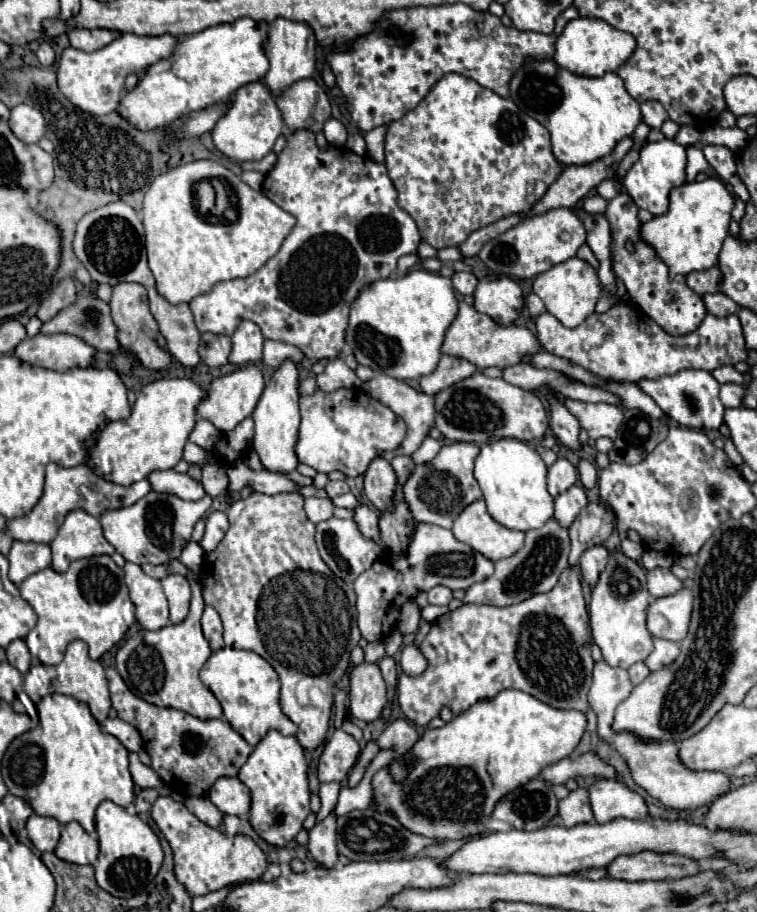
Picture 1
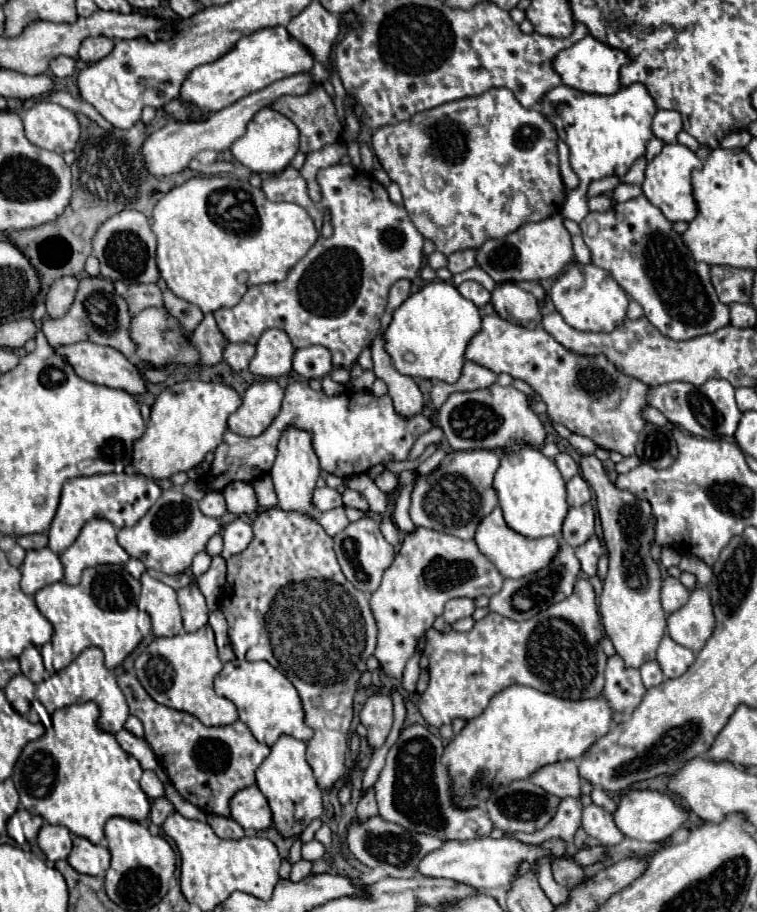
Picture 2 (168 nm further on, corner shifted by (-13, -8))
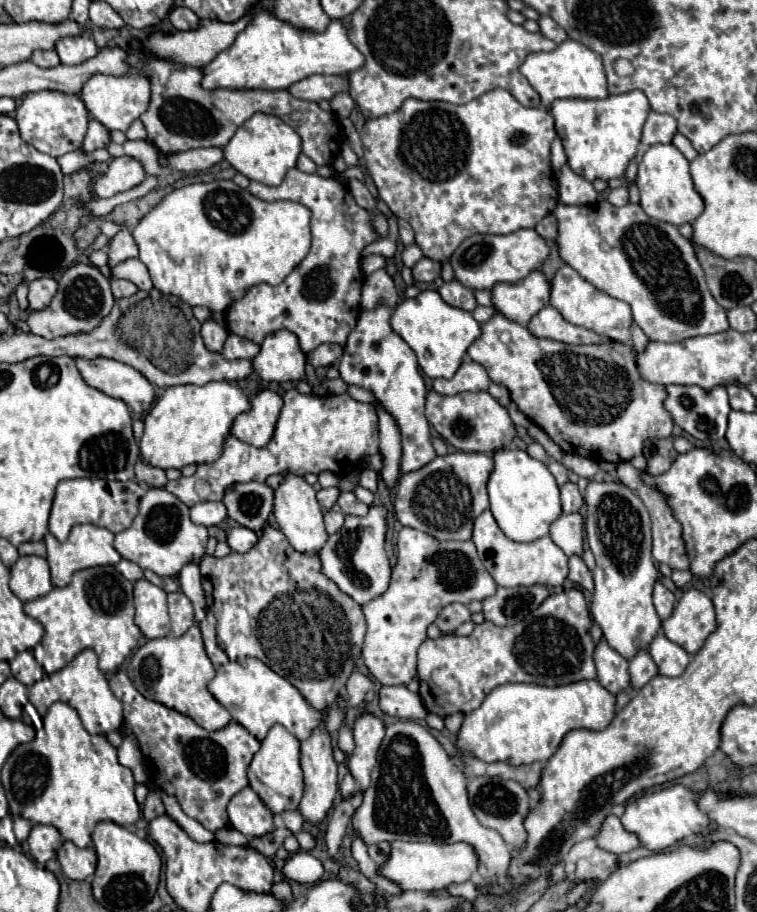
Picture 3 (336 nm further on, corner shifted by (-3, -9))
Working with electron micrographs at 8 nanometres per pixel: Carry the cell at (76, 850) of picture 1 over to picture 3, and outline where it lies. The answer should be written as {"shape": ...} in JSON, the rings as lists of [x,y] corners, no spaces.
{"shape":[[[64,842],[64,846],[58,850],[58,860],[64,874],[72,880],[86,880],[96,870],[96,852],[92,846],[78,848],[72,842]]]}

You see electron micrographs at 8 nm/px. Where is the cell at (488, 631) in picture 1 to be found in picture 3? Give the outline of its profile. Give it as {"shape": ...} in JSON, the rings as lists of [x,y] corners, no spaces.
{"shape":[[[578,588],[560,590],[548,596],[540,608],[536,608],[530,616],[514,626],[496,626],[492,622],[476,624],[470,636],[456,636],[456,634],[442,634],[440,638],[428,638],[418,648],[418,682],[420,682],[420,698],[428,712],[446,718],[450,714],[470,714],[480,706],[484,696],[508,682],[526,682],[526,684],[540,684],[540,686],[564,686],[574,684],[580,680],[594,680],[596,668],[592,662],[594,642],[590,638],[592,618],[584,600],[584,594]]]}

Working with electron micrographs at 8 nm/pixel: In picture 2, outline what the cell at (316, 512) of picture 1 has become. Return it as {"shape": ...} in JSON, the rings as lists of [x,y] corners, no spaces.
{"shape":[[[336,507],[336,509],[330,509],[330,511],[324,511],[318,515],[318,523],[324,527],[324,531],[334,537],[338,535],[340,531],[344,531],[348,527],[348,517],[344,513],[344,507]]]}

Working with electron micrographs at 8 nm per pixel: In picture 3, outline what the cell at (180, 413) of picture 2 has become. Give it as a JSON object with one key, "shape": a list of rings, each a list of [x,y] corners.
{"shape":[[[208,382],[204,386],[184,384],[166,388],[144,418],[140,460],[162,470],[214,462],[222,452],[222,442],[230,434],[234,418],[248,408],[248,398],[230,382]]]}

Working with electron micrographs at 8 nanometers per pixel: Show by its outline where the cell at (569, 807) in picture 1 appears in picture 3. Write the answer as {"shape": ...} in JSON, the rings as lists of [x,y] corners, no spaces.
{"shape":[[[612,814],[604,818],[604,824],[602,824],[600,832],[594,836],[594,840],[602,850],[608,850],[614,854],[630,852],[630,850],[638,848],[638,844],[640,844],[634,834],[630,834],[622,828],[620,818],[616,818]]]}

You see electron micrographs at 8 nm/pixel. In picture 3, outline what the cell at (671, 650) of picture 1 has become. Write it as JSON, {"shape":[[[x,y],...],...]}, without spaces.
{"shape":[[[662,632],[652,640],[648,654],[656,662],[658,672],[662,676],[680,676],[690,662],[688,652],[682,646],[668,640]]]}

